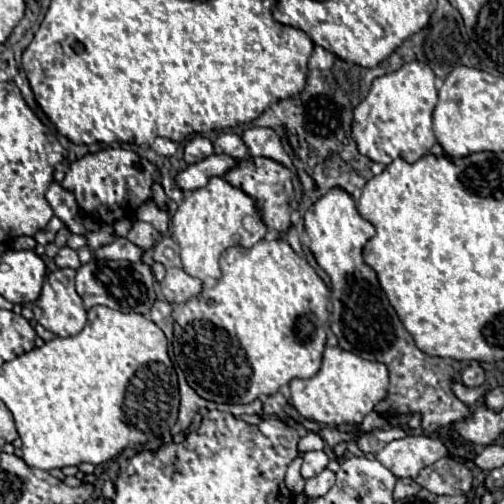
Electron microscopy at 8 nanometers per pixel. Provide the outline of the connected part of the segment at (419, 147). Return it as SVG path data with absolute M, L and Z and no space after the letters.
M405 63L401 69L375 79L369 95L355 107L353 113L351 135L357 143L357 149L371 161L383 165L389 165L397 157L415 163L417 159L427 155L435 143L431 123L431 113L435 105L435 75L425 63Z

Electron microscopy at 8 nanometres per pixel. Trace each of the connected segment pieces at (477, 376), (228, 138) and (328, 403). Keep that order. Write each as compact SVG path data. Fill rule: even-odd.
M473 361L463 373L461 373L463 385L467 387L479 387L485 381L485 371L481 369L481 365L477 361Z
M223 133L223 135L219 135L213 145L215 145L215 153L225 153L225 155L231 155L231 157L235 157L239 161L249 155L247 145L235 133Z
M325 347L323 365L313 379L291 381L291 399L297 413L305 419L337 427L339 423L361 423L379 401L387 397L389 371L383 363L367 361L339 347Z

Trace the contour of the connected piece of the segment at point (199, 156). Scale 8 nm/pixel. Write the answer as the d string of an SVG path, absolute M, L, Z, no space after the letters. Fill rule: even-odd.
M201 135L193 137L193 139L185 145L185 163L187 163L187 165L193 165L193 163L197 163L197 161L203 161L203 159L209 157L209 155L213 155L213 145L211 145L209 139L205 139L205 137L201 137Z

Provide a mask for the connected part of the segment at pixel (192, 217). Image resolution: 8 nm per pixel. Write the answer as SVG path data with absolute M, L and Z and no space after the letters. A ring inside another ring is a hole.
M211 177L211 181L195 191L185 191L183 203L177 207L171 219L171 237L179 243L183 269L201 281L217 281L221 277L219 257L229 247L253 247L263 239L267 227L259 221L255 201L247 197L241 189L229 185L223 177ZM245 217L255 219L253 231L245 227Z

